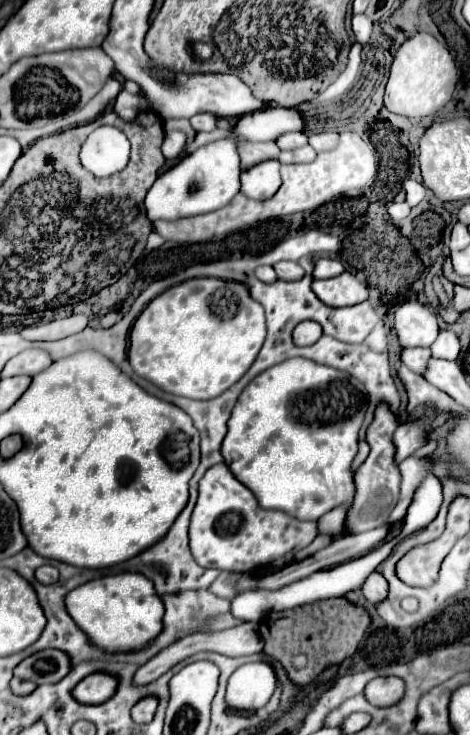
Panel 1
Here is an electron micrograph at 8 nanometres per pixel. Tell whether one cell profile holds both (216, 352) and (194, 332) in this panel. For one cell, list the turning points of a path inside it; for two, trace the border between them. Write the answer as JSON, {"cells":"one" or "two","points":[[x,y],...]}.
{"cells":"one","points":[[209,341]]}

